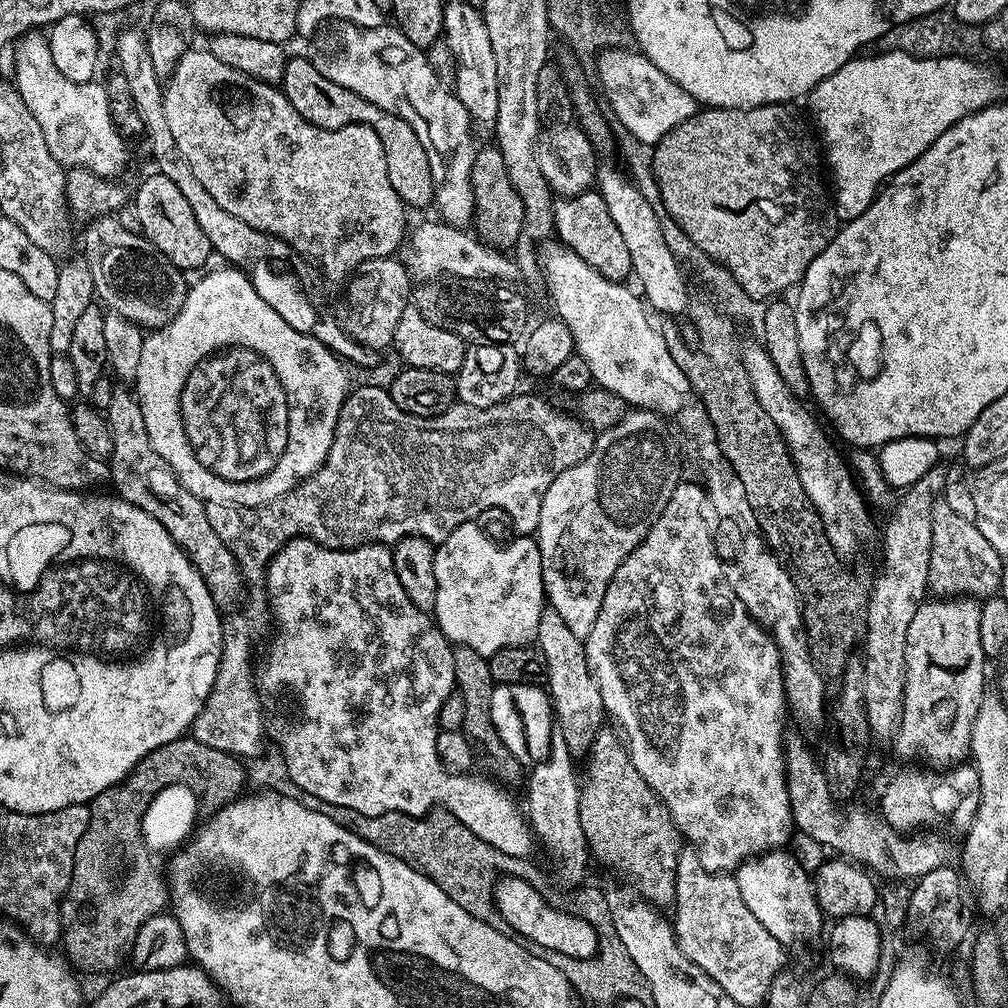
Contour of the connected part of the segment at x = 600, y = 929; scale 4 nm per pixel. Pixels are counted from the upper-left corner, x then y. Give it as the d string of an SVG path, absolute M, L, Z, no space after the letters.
M599 889L592 900L592 913L590 919L595 926L599 938L599 946L596 954L590 959L572 958L570 955L562 955L557 951L547 953L546 958L555 969L562 970L565 978L570 982L573 991L581 999L586 998L596 1004L608 1004L616 999L629 995L630 988L641 985L642 977L633 958L626 950L622 938L614 926L613 914L609 902L605 898L605 891Z

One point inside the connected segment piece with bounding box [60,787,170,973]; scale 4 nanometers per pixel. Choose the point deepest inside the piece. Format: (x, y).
(100, 914)

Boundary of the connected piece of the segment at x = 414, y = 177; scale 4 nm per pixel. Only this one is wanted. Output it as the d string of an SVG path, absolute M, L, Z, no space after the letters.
M306 55L295 56L289 59L284 67L282 81L284 96L310 122L319 128L341 128L347 124L365 124L382 138L382 150L386 150L386 170L390 174L390 186L403 200L405 205L424 208L433 203L434 182L430 174L430 162L426 158L426 150L422 142L418 142L418 134L406 123L401 116L390 114L374 102L366 102L354 90L346 90L346 86L338 86L338 82L330 82L327 72L319 72Z

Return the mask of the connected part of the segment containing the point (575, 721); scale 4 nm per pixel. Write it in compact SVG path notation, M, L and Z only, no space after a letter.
M545 607L538 622L535 643L546 654L546 691L552 702L554 724L558 734L574 754L587 753L589 746L601 730L606 720L602 694L586 658L584 641L574 638L574 633L566 627L566 622L552 608Z

